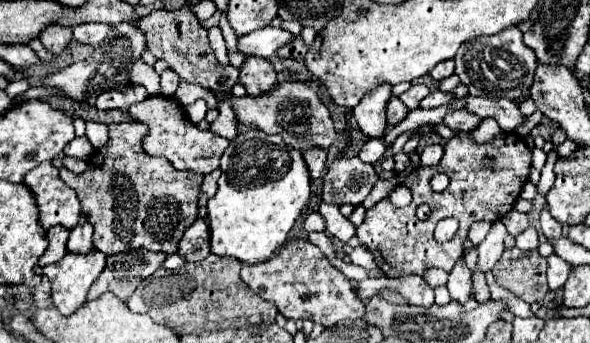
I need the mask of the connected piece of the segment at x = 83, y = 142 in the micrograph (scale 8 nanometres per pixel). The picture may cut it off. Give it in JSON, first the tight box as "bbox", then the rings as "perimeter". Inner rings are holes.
{"bbox":[63,136,95,160],"perimeter":[[[81,136],[81,138],[73,138],[73,140],[65,146],[65,150],[63,150],[65,156],[81,158],[81,160],[89,160],[93,152],[95,152],[95,148],[91,146],[91,142],[89,142],[85,136]]]}

